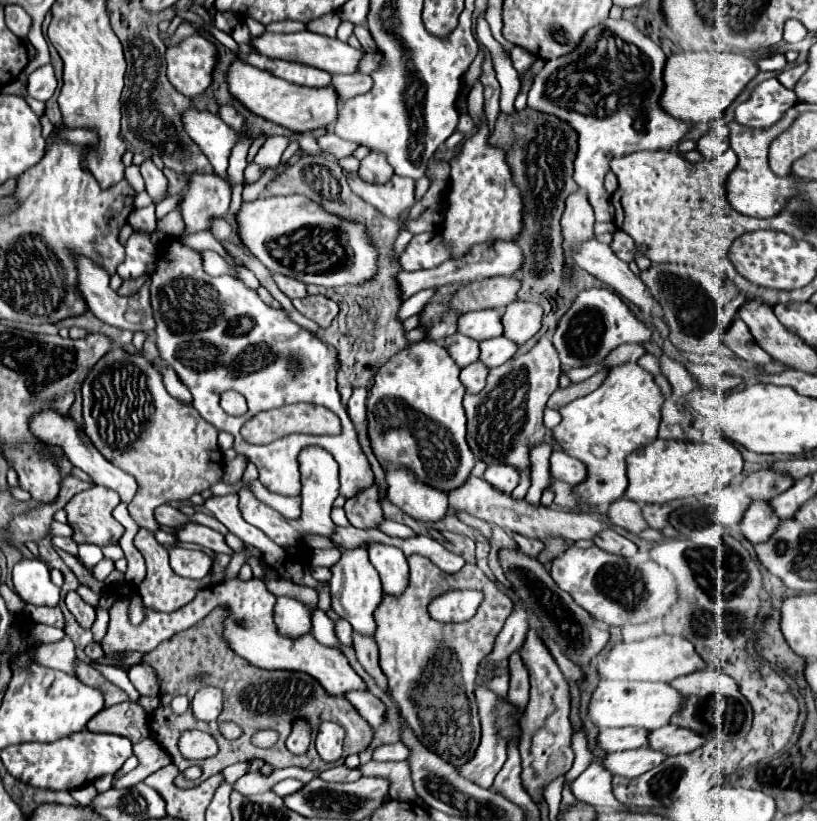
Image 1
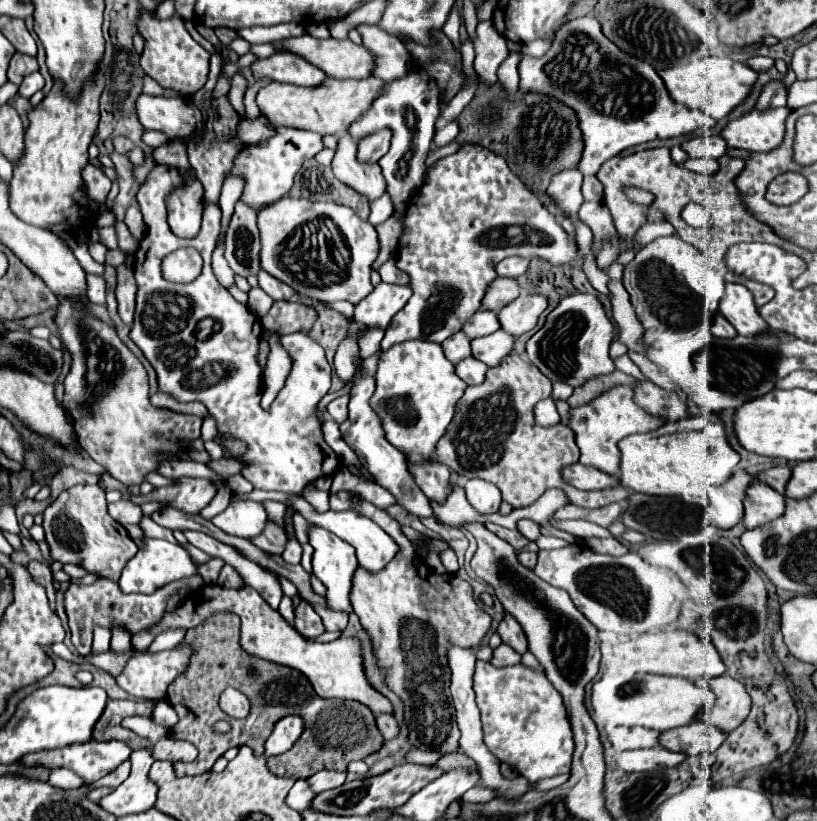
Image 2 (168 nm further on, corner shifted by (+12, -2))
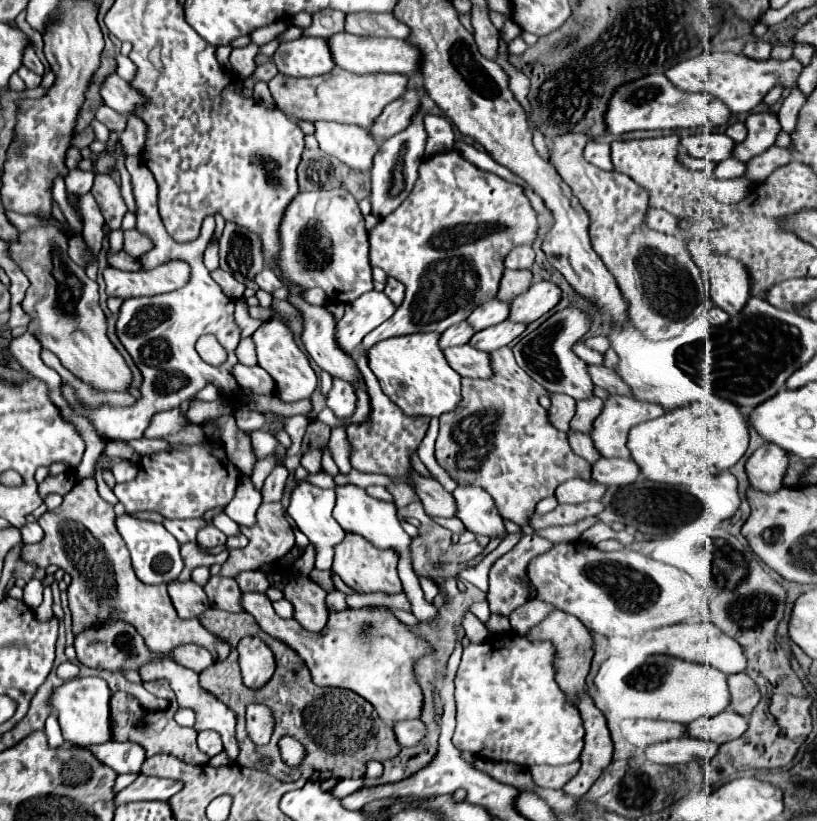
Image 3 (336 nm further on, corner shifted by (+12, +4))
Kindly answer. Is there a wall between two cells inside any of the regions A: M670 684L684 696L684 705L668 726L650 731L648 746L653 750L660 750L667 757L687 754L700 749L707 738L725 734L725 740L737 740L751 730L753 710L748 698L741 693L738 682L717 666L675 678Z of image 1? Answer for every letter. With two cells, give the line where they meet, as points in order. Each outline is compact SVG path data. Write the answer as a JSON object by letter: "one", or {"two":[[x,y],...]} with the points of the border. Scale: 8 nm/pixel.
{"A":{"two":[[670,724],[681,725],[706,738]]}}

